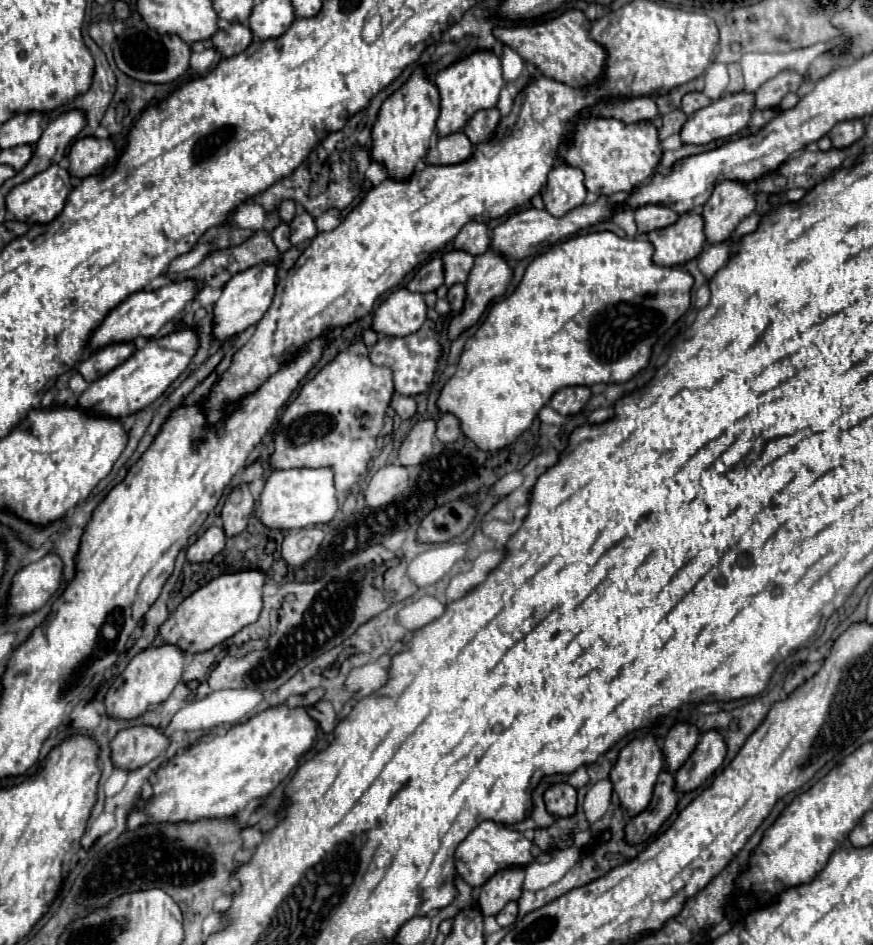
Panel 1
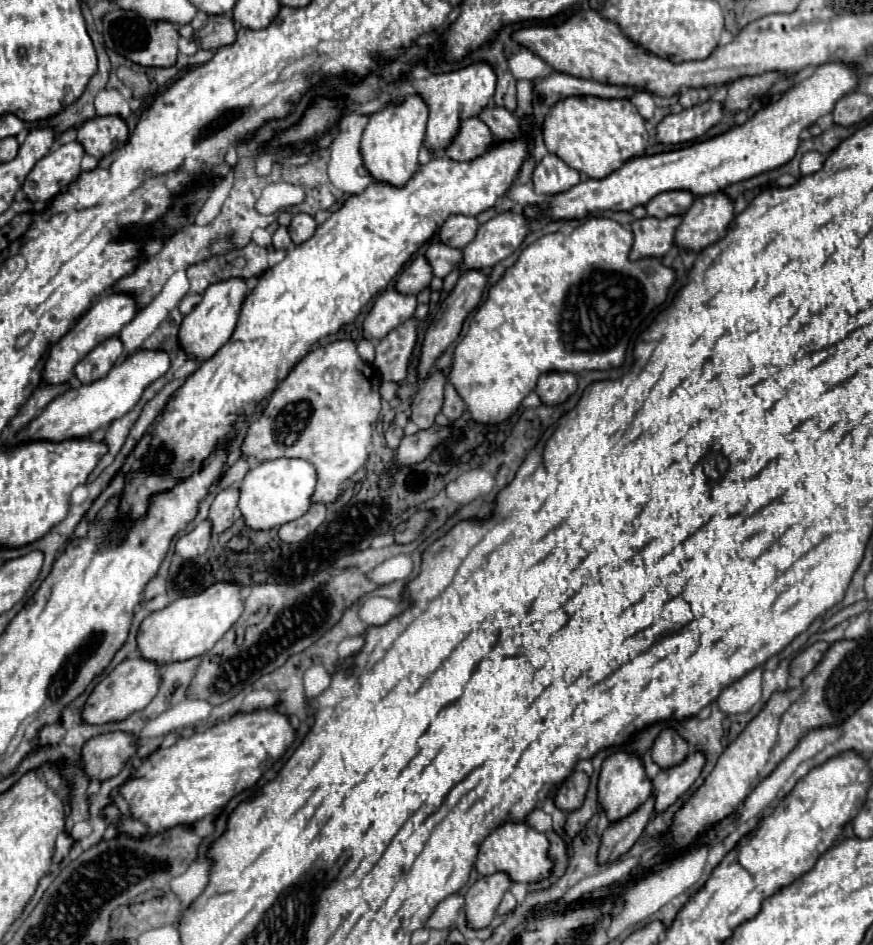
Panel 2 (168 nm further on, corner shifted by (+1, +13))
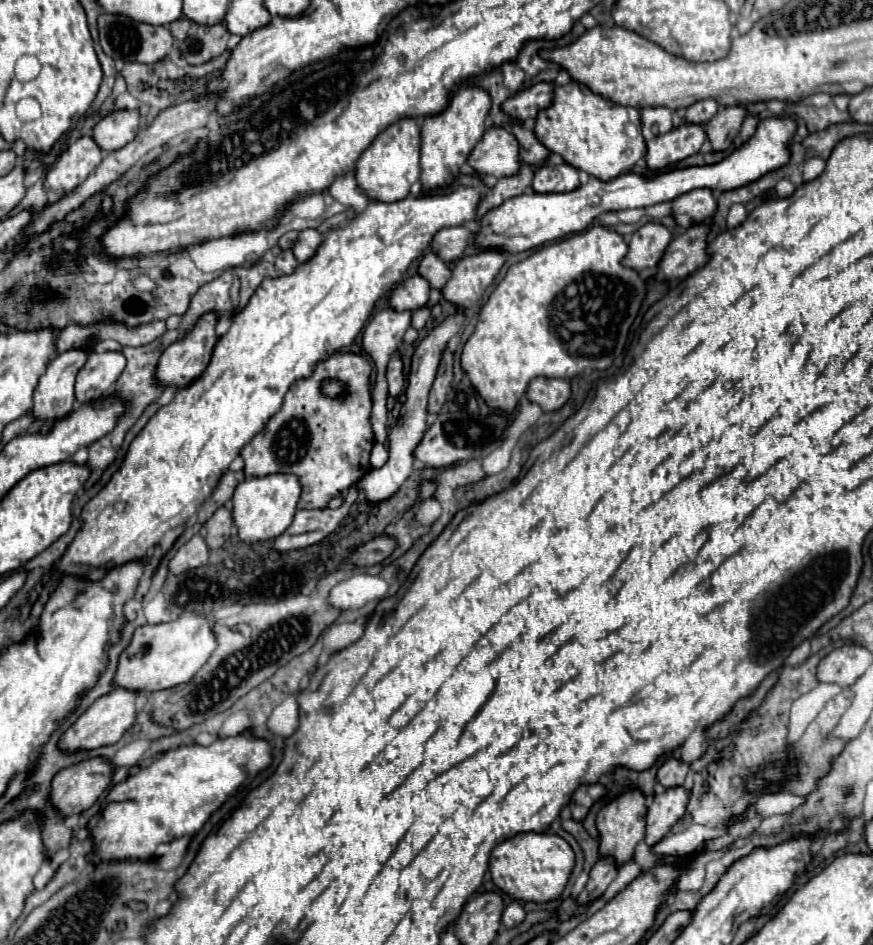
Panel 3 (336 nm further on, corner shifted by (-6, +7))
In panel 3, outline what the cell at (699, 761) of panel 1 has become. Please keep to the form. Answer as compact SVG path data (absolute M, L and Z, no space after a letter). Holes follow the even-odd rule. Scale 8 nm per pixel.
M683 787L667 789L663 795L655 795L647 805L645 817L645 843L653 847L659 843L671 827L683 817L689 803L689 793Z

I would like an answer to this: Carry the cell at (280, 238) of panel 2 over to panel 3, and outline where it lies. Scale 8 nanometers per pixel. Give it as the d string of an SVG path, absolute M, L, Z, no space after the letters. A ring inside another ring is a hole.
M281 251L281 253L279 253L279 257L275 259L275 267L277 267L283 275L293 273L297 265L299 265L299 263L297 263L297 259L293 257L293 253L291 253L291 251Z

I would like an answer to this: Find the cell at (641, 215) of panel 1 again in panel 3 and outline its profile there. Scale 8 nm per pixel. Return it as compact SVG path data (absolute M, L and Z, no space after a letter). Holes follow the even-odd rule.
M693 189L673 201L673 217L681 229L709 221L717 211L717 199L711 189Z

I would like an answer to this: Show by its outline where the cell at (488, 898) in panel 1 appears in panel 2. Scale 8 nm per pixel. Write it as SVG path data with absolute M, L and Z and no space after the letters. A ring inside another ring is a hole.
M498 871L488 877L480 877L466 893L466 915L468 915L468 925L472 929L482 929L488 927L498 903L502 901L504 891L512 887L512 879L504 873Z

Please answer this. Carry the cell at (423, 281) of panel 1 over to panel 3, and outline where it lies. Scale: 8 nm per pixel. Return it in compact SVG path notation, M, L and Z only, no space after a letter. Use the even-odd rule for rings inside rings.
M413 275L393 289L389 297L389 307L397 311L415 311L423 307L427 299L429 299L429 283L421 275Z

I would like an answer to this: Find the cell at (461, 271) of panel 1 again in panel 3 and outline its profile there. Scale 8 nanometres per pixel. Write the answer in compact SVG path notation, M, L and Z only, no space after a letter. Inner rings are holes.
M425 253L423 255L417 273L429 281L431 289L443 289L445 283L449 281L449 277L451 277L449 267L435 253Z

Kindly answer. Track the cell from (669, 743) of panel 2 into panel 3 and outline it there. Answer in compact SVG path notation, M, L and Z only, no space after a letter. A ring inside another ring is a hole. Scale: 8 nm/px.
M667 759L657 771L657 781L667 789L679 787L683 785L687 773L689 773L689 765L681 763L679 759Z

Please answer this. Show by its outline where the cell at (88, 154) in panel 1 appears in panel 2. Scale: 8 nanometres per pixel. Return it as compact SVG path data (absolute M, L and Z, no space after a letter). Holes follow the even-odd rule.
M116 115L96 117L86 121L78 129L76 141L84 147L88 155L102 159L104 155L112 153L116 147L122 147L128 141L128 127Z

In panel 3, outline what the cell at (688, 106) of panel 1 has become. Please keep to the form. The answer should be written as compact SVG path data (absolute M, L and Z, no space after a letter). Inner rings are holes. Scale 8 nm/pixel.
M703 99L703 101L697 101L695 105L691 105L685 113L685 119L687 123L693 123L693 125L705 125L715 113L717 113L717 103L713 99Z

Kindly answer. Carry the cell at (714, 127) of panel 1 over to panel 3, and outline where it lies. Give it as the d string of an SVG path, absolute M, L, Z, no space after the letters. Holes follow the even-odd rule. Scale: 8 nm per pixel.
M685 123L667 135L659 135L647 143L645 161L651 171L665 169L685 157L695 155L705 143L705 131L699 125Z

